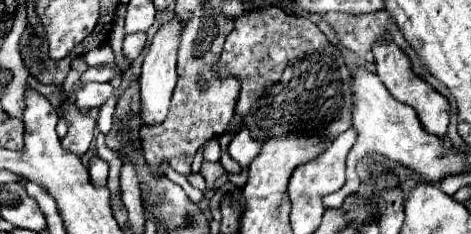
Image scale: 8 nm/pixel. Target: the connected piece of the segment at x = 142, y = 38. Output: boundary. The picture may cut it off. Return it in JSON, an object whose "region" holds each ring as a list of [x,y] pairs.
{"region":[[[145,34],[125,36],[125,40],[123,40],[123,56],[127,58],[127,62],[133,62],[139,56],[139,52],[145,46],[145,42],[147,42],[147,36]]]}

